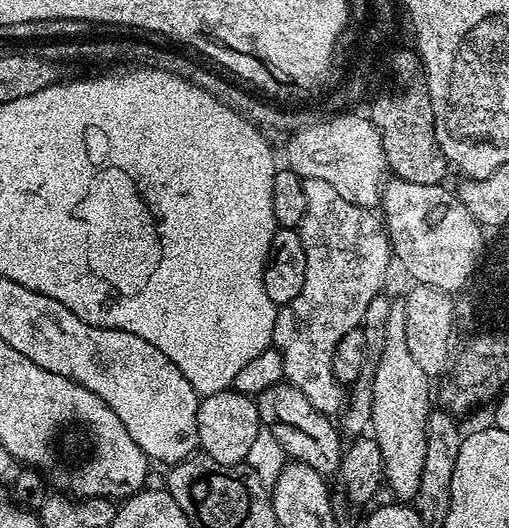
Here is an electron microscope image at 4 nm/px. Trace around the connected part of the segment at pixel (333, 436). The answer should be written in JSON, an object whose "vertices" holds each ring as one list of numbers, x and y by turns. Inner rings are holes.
{"vertices":[[282,382,261,392,257,397,259,404,259,421,266,430,277,437,284,452,292,460,309,465,309,469,317,469,324,477,334,476,345,450,344,440,339,440,341,431,333,424,332,416,313,409,309,397,301,393,301,389,292,383]]}

